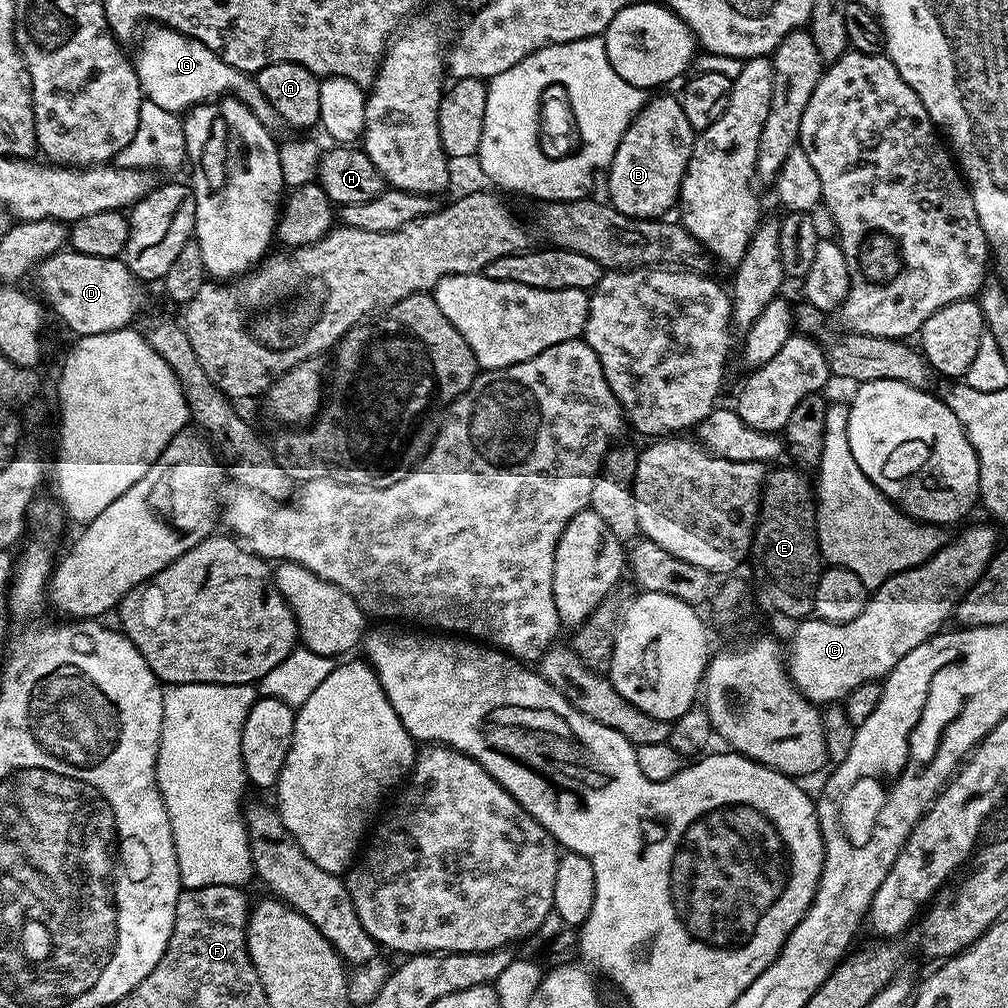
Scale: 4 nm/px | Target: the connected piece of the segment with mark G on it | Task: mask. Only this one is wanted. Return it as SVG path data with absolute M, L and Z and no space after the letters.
M163 26L149 28L152 29L145 34L140 49L136 56L134 55L134 63L140 88L150 102L162 106L163 110L184 114L195 104L234 96L263 124L272 126L275 125L274 122L277 123L275 110L270 106L270 102L266 102L262 90L249 73L222 62L222 58L218 58L214 50L210 50L202 42L183 36L181 32Z

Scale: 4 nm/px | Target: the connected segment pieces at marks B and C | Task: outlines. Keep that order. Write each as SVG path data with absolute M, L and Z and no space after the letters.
M674 95L660 96L657 100L649 99L640 113L632 119L632 125L622 134L618 142L618 150L612 159L611 168L607 169L608 196L613 208L624 216L634 216L638 220L651 220L663 217L672 207L677 207L680 199L680 187L682 178L688 169L692 144L697 133L693 131L686 114L683 113L681 101Z
M991 523L988 524L972 524L969 528L962 529L949 544L947 541L929 560L924 560L913 568L895 572L893 576L885 579L869 595L862 612L856 618L850 618L850 622L835 624L819 618L801 619L795 625L797 628L792 636L792 645L789 648L787 645L786 648L788 677L796 683L796 689L813 704L827 706L843 701L845 696L865 684L867 680L883 681L910 650L941 631L942 622L953 615L960 599L980 583L988 569L988 563L998 551L997 529Z

